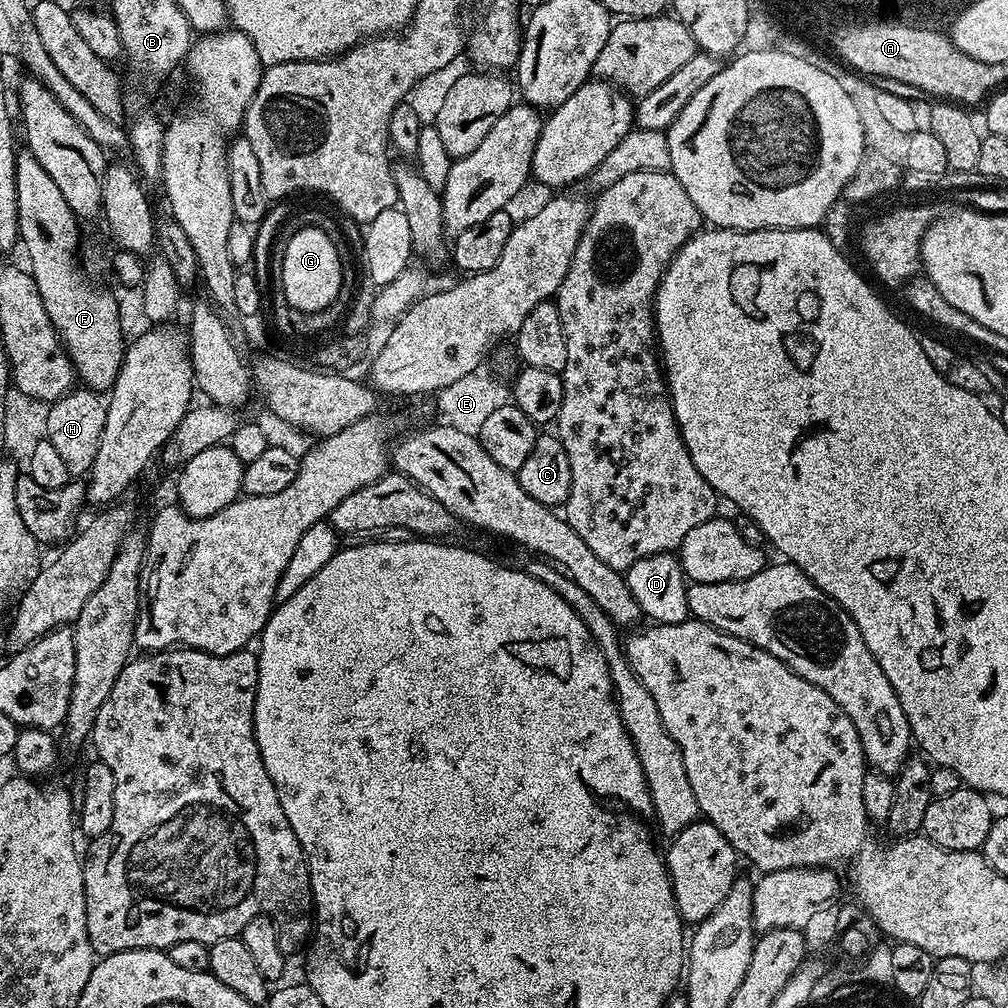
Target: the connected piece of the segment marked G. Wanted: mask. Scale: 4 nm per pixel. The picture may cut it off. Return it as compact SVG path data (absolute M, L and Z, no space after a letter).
M318 226L298 228L288 237L284 257L280 260L280 288L287 307L316 312L334 303L346 275L345 265L335 249L336 240Z

